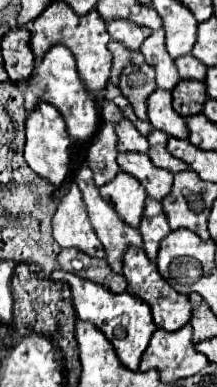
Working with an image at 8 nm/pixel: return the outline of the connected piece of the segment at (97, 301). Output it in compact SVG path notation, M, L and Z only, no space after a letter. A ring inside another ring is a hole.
M55 270L55 272L51 274L51 278L69 284L71 294L73 294L73 306L75 306L77 316L79 316L81 320L87 320L87 322L95 324L95 326L111 340L111 344L115 346L119 360L121 360L129 370L137 370L137 368L139 368L141 354L145 352L151 334L157 330L157 326L153 324L153 316L151 316L149 304L143 302L141 298L129 294L129 292L113 294L111 290L103 288L101 284L83 280L83 278L79 278L77 274L71 274L71 272L65 272L65 270ZM117 326L125 328L125 332L127 332L127 336L125 336L123 340L117 340L117 338L113 336L113 330L115 330Z

